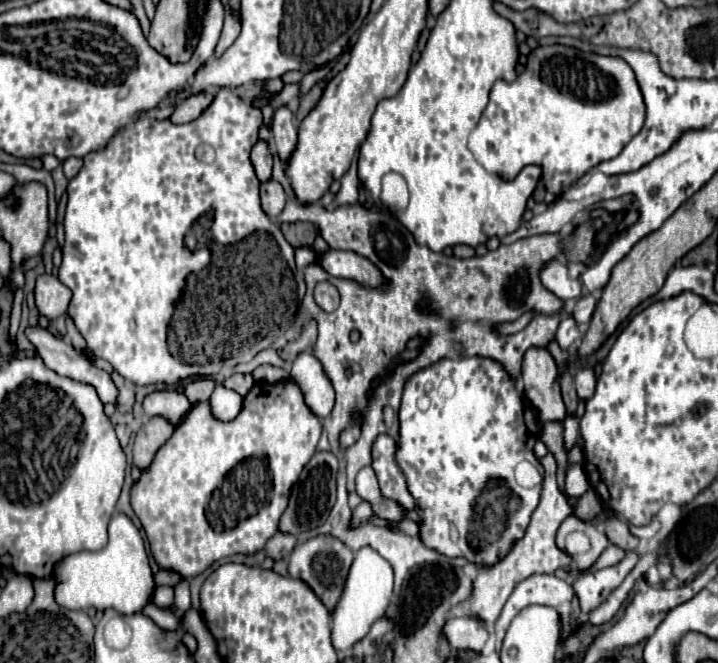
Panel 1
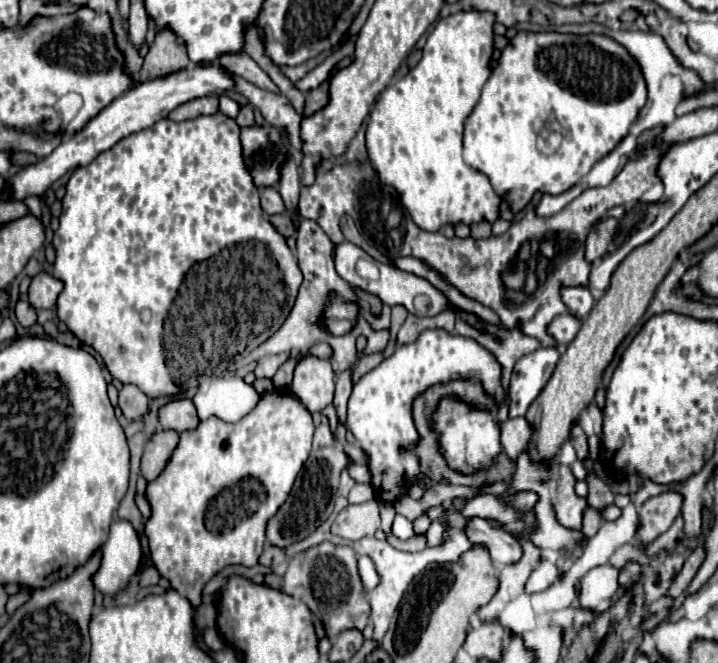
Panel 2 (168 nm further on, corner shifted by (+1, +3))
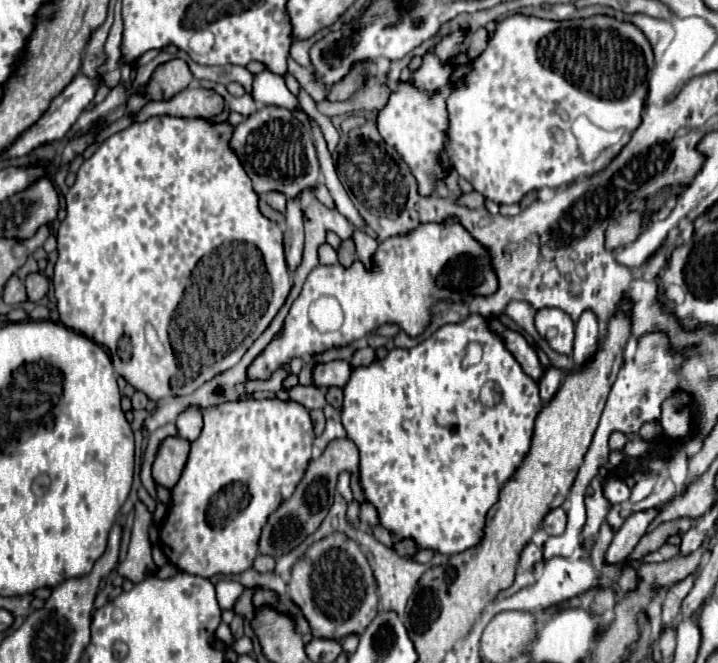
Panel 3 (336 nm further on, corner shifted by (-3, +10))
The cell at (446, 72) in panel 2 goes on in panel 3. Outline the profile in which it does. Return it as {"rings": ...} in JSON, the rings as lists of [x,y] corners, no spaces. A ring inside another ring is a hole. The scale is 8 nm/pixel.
{"rings":[[[462,30],[444,36],[442,42],[436,46],[436,54],[426,54],[424,64],[416,72],[412,72],[412,78],[392,88],[388,104],[376,116],[380,134],[408,162],[420,184],[420,192],[434,192],[434,180],[444,178],[438,158],[444,156],[444,128],[448,126],[444,100],[448,98],[448,92],[452,92],[450,74],[454,70],[452,66],[446,64],[446,58],[454,56],[454,46],[460,44],[462,38],[464,38]]]}

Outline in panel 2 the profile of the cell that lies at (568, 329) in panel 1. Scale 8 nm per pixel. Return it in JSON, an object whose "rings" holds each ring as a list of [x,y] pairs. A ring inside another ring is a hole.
{"rings":[[[540,347],[538,351],[524,355],[516,363],[510,379],[508,417],[518,417],[528,411],[530,403],[540,395],[540,391],[548,383],[558,357],[560,353],[556,347]]]}

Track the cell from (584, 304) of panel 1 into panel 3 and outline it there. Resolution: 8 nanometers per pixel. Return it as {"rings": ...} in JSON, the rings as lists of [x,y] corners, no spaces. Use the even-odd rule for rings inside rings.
{"rings":[[[542,308],[534,316],[538,334],[548,342],[548,346],[560,354],[570,356],[574,344],[574,322],[568,314],[556,308]]]}

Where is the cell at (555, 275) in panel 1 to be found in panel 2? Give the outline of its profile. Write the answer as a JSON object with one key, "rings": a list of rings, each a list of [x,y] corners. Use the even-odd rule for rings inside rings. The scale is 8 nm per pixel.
{"rings":[[[584,285],[560,287],[560,295],[562,295],[562,301],[568,307],[568,311],[574,313],[578,319],[586,317],[594,305],[594,299],[592,299],[588,287],[584,287]]]}

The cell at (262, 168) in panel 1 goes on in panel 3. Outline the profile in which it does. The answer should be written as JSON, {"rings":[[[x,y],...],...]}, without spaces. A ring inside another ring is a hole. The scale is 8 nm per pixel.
{"rings":[[[264,106],[244,118],[232,132],[230,148],[238,156],[258,194],[274,190],[294,200],[302,194],[302,190],[314,190],[318,184],[320,164],[316,158],[310,130],[286,108]]]}

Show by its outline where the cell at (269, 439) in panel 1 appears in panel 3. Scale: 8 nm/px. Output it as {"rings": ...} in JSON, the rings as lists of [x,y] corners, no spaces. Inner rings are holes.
{"rings":[[[244,400],[244,402],[224,402],[220,406],[212,406],[204,412],[204,428],[198,440],[192,442],[192,450],[190,450],[190,458],[188,464],[184,468],[184,476],[180,478],[180,484],[176,484],[176,488],[172,488],[172,506],[170,512],[166,516],[166,520],[162,522],[160,528],[160,542],[162,546],[168,550],[164,552],[166,558],[176,564],[180,570],[194,574],[194,576],[204,576],[210,578],[214,574],[224,574],[224,576],[236,576],[244,570],[248,570],[254,562],[254,558],[258,556],[256,552],[256,540],[260,538],[260,528],[266,524],[268,516],[284,502],[292,496],[292,492],[296,490],[298,482],[302,480],[306,466],[312,458],[312,440],[314,440],[314,428],[312,428],[312,420],[308,416],[308,410],[298,404],[298,402],[284,402],[284,400]]]}

